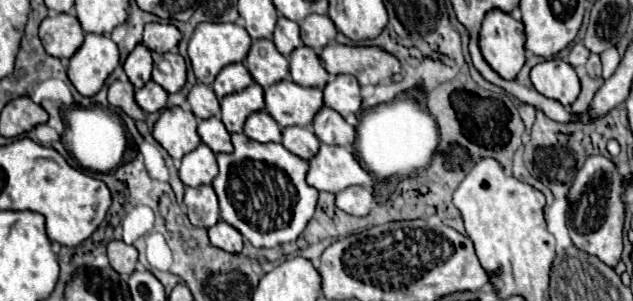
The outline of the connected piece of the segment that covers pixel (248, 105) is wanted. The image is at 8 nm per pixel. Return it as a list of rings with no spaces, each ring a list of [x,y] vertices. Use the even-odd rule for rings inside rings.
[[[252,83],[248,89],[240,93],[232,93],[220,101],[222,123],[230,133],[242,133],[244,121],[250,113],[264,109],[262,87]]]

